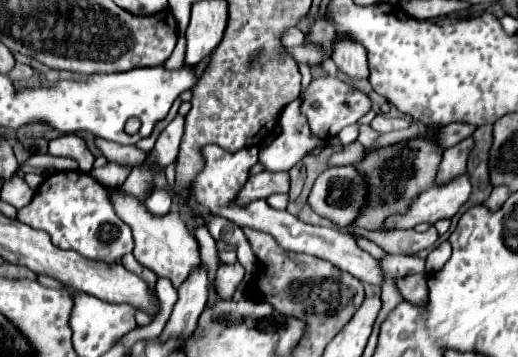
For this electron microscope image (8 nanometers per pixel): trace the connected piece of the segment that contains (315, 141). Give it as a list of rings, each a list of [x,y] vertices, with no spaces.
[[[294,100],[282,110],[280,116],[282,134],[274,138],[270,144],[260,146],[260,164],[268,172],[290,170],[298,164],[308,150],[316,146],[324,146],[324,142],[310,134],[306,118],[300,114],[300,100]]]

